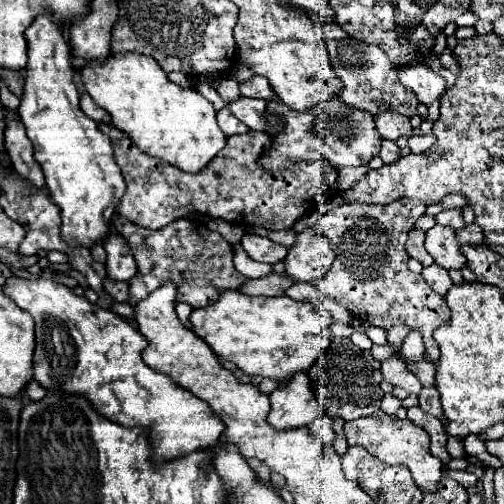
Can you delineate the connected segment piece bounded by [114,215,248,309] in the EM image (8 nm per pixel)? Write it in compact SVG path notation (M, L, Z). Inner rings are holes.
M118 215L114 219L114 229L130 243L132 255L138 263L138 275L130 283L130 305L144 299L164 281L174 281L178 285L178 301L198 309L210 305L218 297L218 291L240 289L242 283L248 281L234 269L232 245L220 233L210 231L206 225L192 219L178 219L162 229L148 229Z

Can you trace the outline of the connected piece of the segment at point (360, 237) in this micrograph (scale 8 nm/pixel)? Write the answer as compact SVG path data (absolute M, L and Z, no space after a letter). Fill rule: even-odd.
M398 199L398 203L388 203L386 207L378 205L360 205L360 215L374 215L378 223L374 225L372 235L372 221L354 221L358 219L358 205L338 205L321 215L314 227L322 235L328 235L336 253L336 261L330 271L314 281L314 285L330 299L344 305L352 315L366 321L368 325L376 325L388 329L392 325L404 323L412 331L420 331L426 355L436 361L440 351L432 337L432 331L450 319L450 309L442 295L438 295L422 275L408 271L408 253L404 249L406 235L414 227L416 219L424 215L426 205L418 203L416 199ZM394 235L404 235L402 239L394 239Z

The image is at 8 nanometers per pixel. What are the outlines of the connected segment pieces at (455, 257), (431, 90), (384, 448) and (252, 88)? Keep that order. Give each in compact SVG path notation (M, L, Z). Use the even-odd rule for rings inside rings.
M434 225L430 231L426 231L426 251L444 269L460 269L466 263L452 227Z
M410 63L406 67L400 67L398 71L400 83L404 87L410 87L418 101L424 105L434 103L444 91L446 91L446 81L432 73L432 69L426 63Z
M376 411L374 415L346 421L344 435L348 439L348 445L366 447L366 451L376 455L384 463L406 465L412 471L412 477L422 491L436 491L436 485L444 475L444 463L430 455L430 449L428 449L430 435L426 435L426 431L422 431L422 427L410 423L410 419L398 419L398 417L386 415L384 411Z
M256 75L256 77L252 77L252 79L244 81L244 83L240 83L240 95L258 97L258 99L270 101L270 99L274 97L274 91L272 91L272 87L270 87L270 83L268 83L266 77Z

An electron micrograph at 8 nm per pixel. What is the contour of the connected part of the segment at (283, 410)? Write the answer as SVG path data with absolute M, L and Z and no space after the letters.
M306 371L294 373L284 387L278 387L270 395L270 401L272 409L268 423L272 423L276 429L304 427L322 415L322 405L316 399L312 381Z

